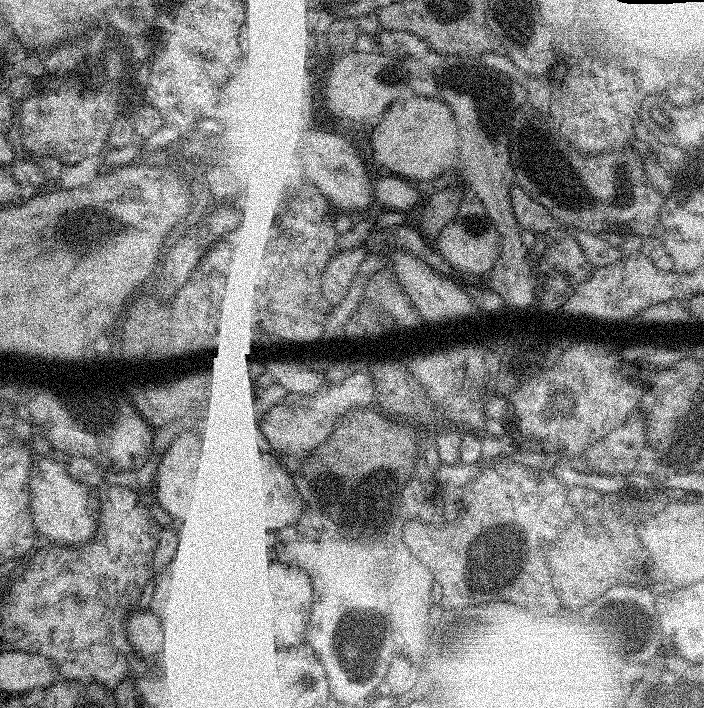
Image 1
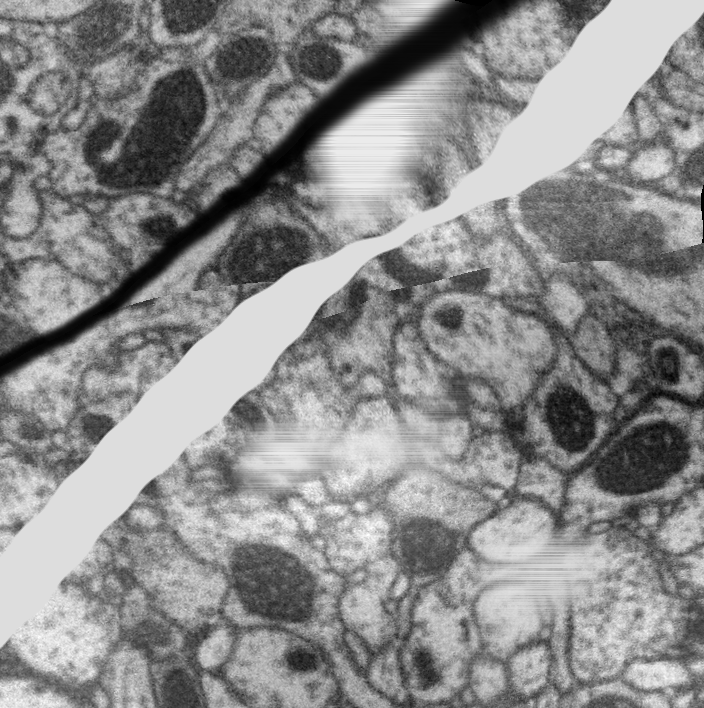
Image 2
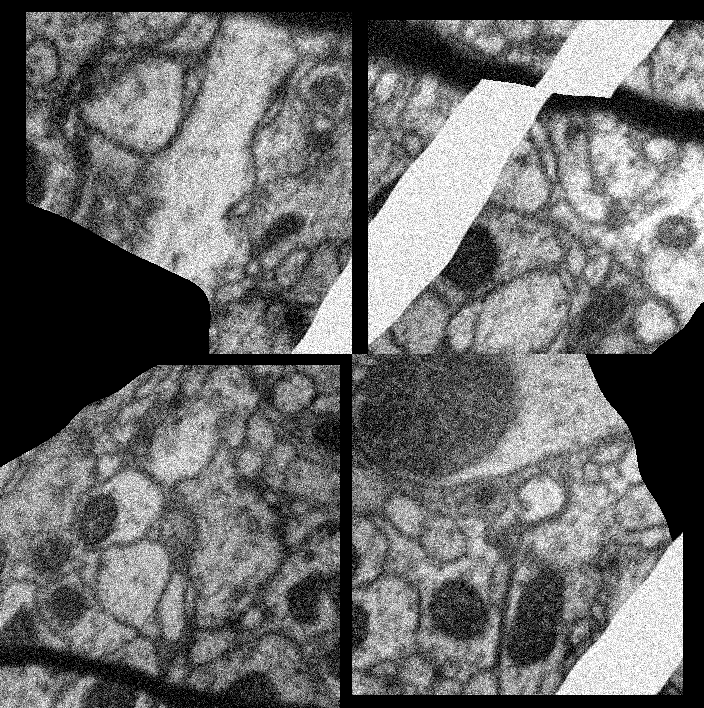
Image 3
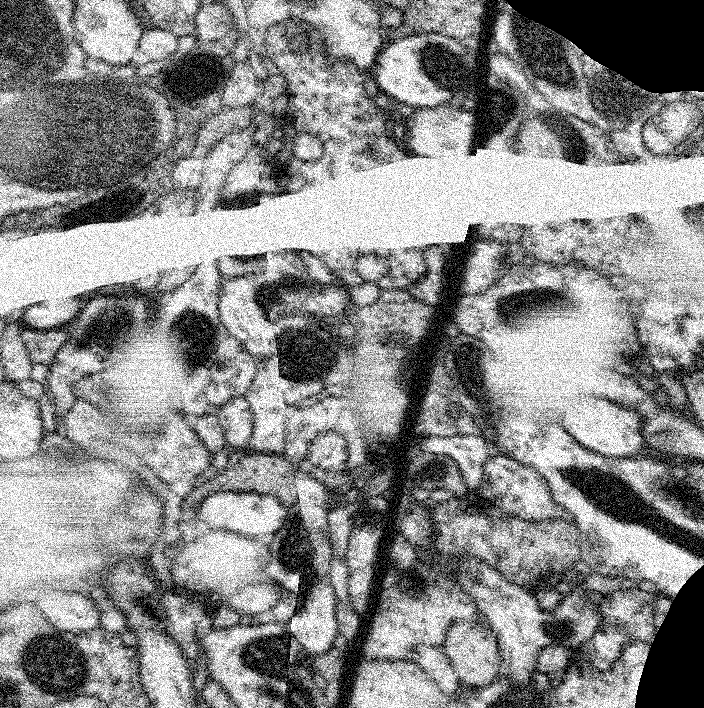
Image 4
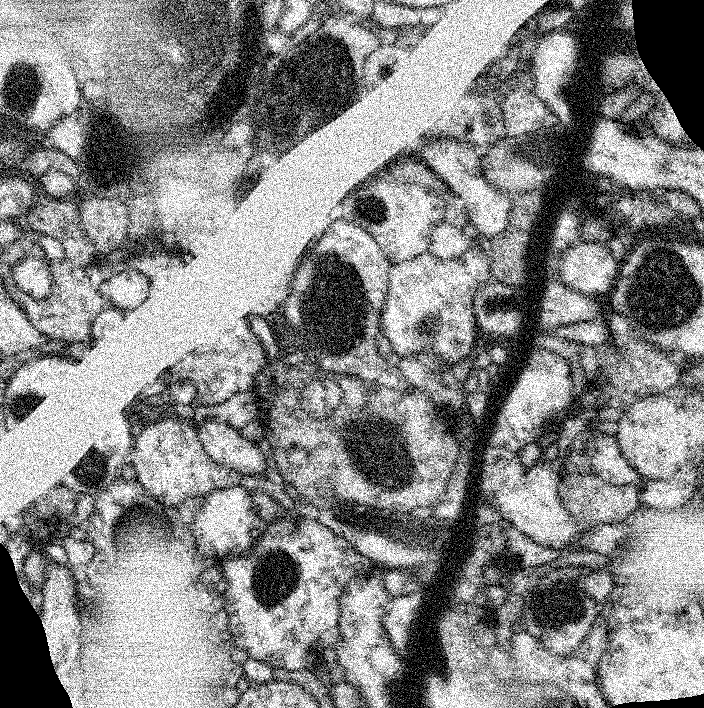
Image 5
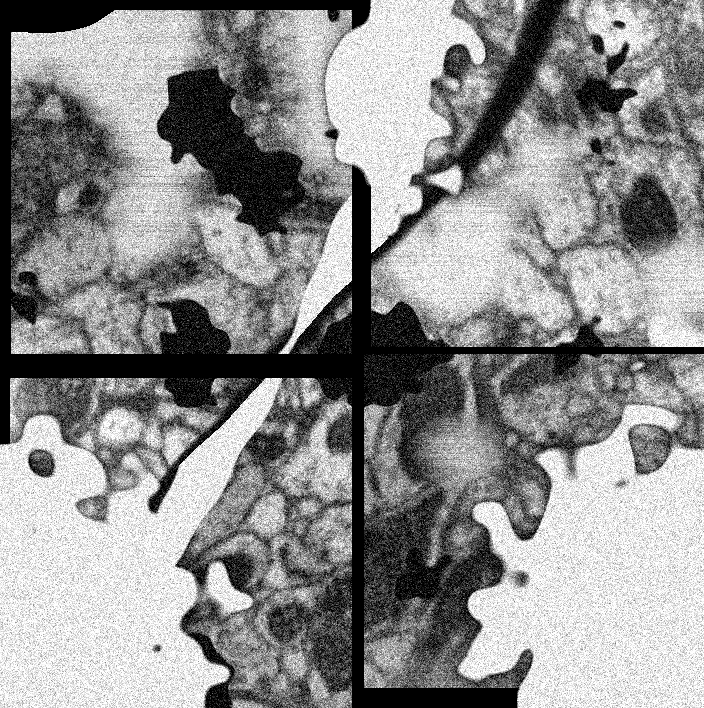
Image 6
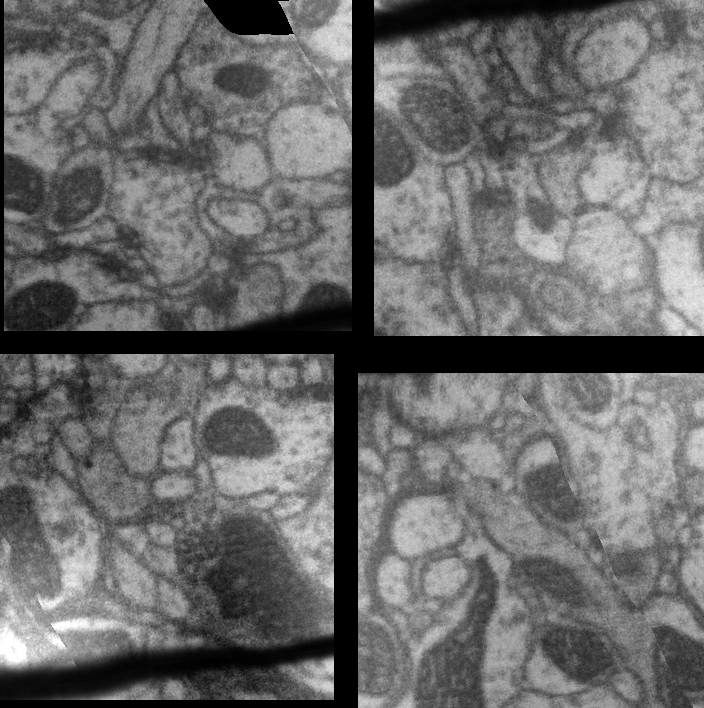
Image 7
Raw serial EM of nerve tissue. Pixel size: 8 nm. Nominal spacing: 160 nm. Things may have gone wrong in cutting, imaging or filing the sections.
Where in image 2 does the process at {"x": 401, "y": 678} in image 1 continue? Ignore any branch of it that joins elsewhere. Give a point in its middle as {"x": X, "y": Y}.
{"x": 385, "y": 675}

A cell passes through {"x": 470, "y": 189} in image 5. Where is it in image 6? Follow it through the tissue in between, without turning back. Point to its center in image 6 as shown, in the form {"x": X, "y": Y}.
{"x": 267, "y": 515}

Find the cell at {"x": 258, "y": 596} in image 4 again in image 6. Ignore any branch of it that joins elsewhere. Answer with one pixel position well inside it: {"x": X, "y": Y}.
{"x": 121, "y": 426}

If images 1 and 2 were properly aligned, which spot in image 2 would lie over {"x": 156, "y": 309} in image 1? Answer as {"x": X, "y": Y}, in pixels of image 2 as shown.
{"x": 550, "y": 271}

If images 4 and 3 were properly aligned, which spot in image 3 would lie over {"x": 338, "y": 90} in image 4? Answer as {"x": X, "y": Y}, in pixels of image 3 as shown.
{"x": 194, "y": 480}

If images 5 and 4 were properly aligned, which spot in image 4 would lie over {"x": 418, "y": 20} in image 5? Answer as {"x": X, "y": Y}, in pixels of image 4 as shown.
{"x": 42, "y": 416}

